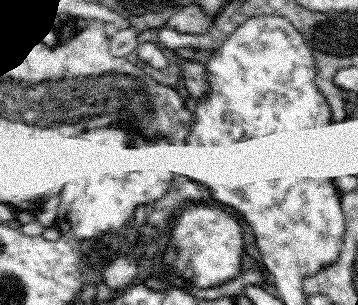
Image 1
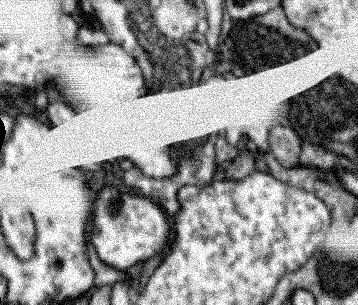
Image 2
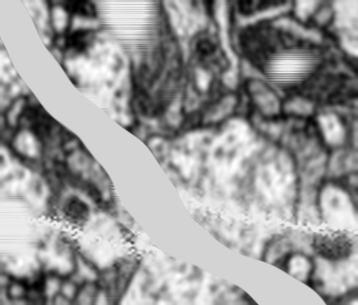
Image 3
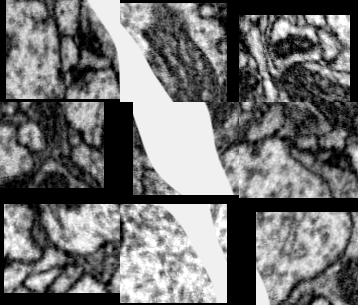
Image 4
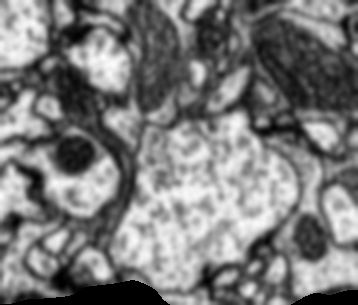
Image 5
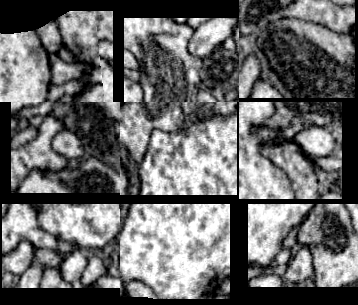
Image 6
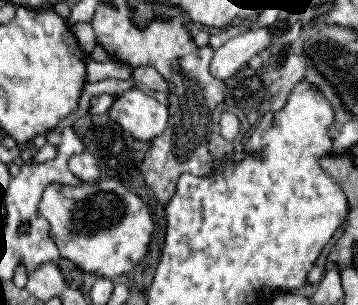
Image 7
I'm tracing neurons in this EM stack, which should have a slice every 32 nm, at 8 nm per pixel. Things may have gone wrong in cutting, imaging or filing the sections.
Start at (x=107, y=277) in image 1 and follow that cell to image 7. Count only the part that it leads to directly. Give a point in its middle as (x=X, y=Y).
(x=88, y=170)

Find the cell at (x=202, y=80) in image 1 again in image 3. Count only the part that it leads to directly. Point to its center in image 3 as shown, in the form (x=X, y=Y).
(x=218, y=111)

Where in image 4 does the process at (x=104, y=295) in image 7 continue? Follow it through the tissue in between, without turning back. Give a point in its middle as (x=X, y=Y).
(x=35, y=282)

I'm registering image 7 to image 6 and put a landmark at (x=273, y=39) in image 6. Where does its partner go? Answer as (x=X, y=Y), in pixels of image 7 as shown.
(x=315, y=46)

